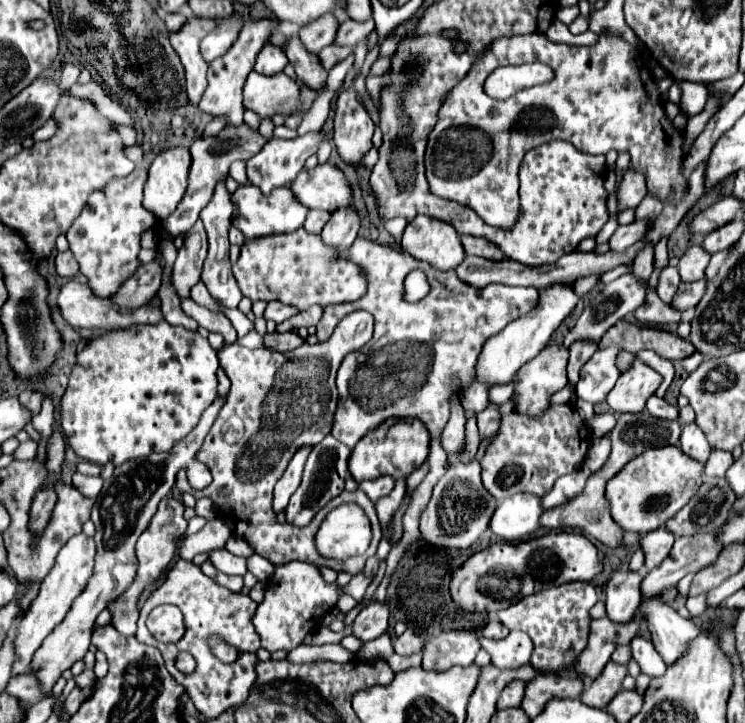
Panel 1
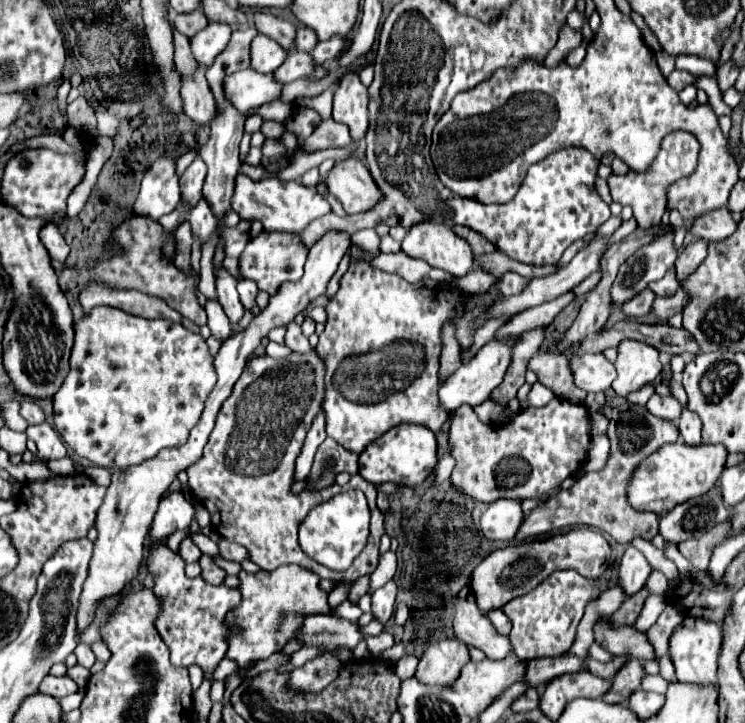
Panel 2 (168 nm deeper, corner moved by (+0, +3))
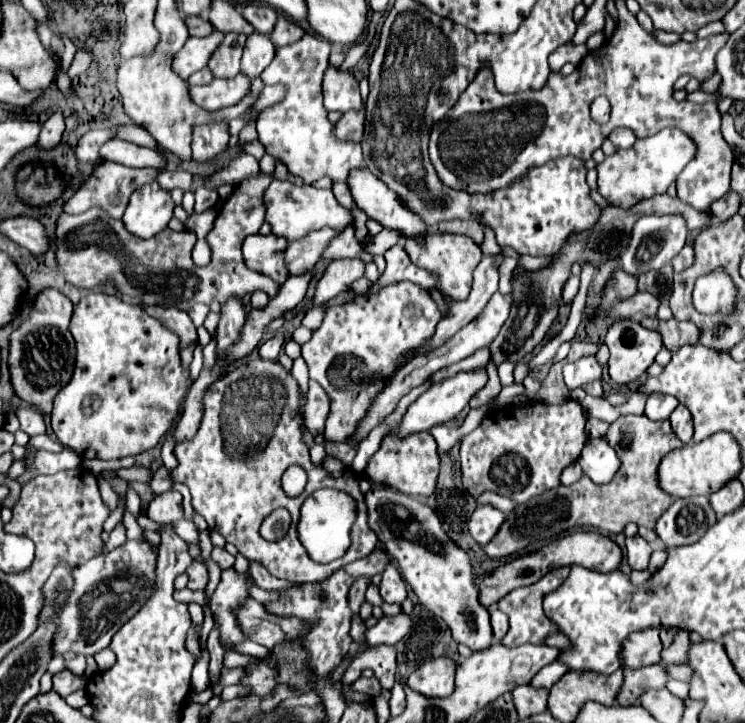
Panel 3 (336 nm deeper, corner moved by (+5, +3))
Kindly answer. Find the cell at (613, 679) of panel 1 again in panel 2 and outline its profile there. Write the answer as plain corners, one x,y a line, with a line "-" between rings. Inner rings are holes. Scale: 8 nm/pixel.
630,660
612,680
612,688
610,692
602,698
610,704
620,704
626,702
630,698
630,694
634,690
640,688
642,678
644,678
644,660

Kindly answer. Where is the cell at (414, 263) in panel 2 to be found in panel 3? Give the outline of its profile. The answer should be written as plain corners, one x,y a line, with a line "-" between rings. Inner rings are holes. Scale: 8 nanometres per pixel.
333,260
327,266
327,272
317,284
317,292
313,296
313,308
325,304
329,298
345,292
355,280
359,280
365,272
363,260

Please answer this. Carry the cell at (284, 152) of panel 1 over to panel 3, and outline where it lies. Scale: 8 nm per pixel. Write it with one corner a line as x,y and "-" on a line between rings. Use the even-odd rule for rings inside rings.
345,112
335,124
333,134
345,142
361,142
363,136
363,112

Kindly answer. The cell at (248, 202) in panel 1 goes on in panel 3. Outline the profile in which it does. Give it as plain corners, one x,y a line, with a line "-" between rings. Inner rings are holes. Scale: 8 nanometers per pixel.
273,180
265,192
265,206
267,206
267,222
271,224
271,232
275,236
285,236
289,242
305,236
309,230
319,230
329,226
341,234
347,224
353,222
349,210
337,204
331,190
317,190
313,186
295,186
289,180

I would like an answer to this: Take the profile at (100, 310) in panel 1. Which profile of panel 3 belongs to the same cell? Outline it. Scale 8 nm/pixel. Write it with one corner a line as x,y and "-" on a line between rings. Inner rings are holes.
141,304
141,308
143,308
149,316
161,320
169,330
173,330
173,332
181,338
181,348
189,346
191,342
197,342
197,330
195,330
191,318
189,318
185,312
181,312
181,310
177,310
177,308
147,306
147,304

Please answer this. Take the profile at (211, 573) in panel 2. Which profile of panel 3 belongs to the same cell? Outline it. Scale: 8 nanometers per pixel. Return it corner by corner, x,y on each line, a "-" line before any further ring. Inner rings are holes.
195,560
195,562
187,568
187,574
189,574
189,584
187,584
187,588
191,588
191,590
203,590
203,588
207,588
209,572
207,572
207,568
205,568
203,562

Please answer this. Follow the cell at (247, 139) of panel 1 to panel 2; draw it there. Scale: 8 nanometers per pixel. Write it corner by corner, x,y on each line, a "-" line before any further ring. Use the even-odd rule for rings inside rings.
196,156
196,160
186,168
186,172
180,178
180,190
182,190
182,198
188,200
190,204
198,204
203,195
202,192
204,180
206,177
206,164
200,156

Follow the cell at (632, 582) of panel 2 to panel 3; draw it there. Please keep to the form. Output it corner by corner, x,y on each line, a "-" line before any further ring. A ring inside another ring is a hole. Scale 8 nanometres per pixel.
633,536
633,538
627,538
625,548
627,548
627,562
631,570
647,570
651,546
641,536

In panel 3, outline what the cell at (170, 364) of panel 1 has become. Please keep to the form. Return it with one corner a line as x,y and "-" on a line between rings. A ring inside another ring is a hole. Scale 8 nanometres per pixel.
85,294
75,304
69,330
77,344
75,370
69,384
55,396
51,410
51,428
59,442
81,458
103,460
137,456
155,448
179,418
181,404
193,384
189,370
181,364
177,334
147,316
139,306
107,294

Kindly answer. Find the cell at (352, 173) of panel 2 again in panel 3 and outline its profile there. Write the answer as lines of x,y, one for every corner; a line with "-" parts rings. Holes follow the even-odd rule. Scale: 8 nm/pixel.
365,166
355,168
349,174
347,186
355,206
385,228
401,230
405,236
425,232
425,224
421,224
421,220
417,220
401,200
397,200
397,194
389,192
389,188
385,188
385,184
381,184
381,180
377,180
377,176
373,176

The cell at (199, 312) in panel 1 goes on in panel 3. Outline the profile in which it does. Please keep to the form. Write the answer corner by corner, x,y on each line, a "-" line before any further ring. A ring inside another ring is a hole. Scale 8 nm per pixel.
263,172
245,178
221,206
215,218
215,226
207,234
207,244
211,246
211,262
207,266
195,266
195,262
191,260
191,250
197,240
191,230
173,232
165,228
153,238
143,240
131,234
125,228
123,220
109,218
105,212
95,208
77,216
61,214
61,218
57,220
55,236
59,270
65,280
77,288
93,290
95,286
105,286
107,282
111,282
127,300
139,298
147,304
175,306
183,312
189,310
189,292
195,292
195,288
219,288
223,282
233,282
233,288
263,290
273,296
279,284
273,284
273,280
261,276
259,272
247,270
241,256
241,244
245,236
255,234
265,220
266,206
263,195
271,180
273,176
-
139,266
143,266
145,280
149,282
137,282
137,274
141,270

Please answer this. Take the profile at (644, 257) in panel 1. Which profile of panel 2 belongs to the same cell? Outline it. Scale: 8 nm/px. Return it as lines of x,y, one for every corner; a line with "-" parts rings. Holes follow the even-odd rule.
670,132
670,134
666,134
662,138
660,152
658,152
654,164
646,172
628,170
626,174
612,172
608,176
606,182
608,182
608,188
610,188
612,200
622,204
622,206
630,206
634,210
634,218
636,218
640,228
650,228
650,226
660,224
660,220
666,212
666,188
670,184
674,184
676,180
690,176
696,170
698,152
700,152
700,144
690,132
-
654,196
658,196
658,200
654,200

